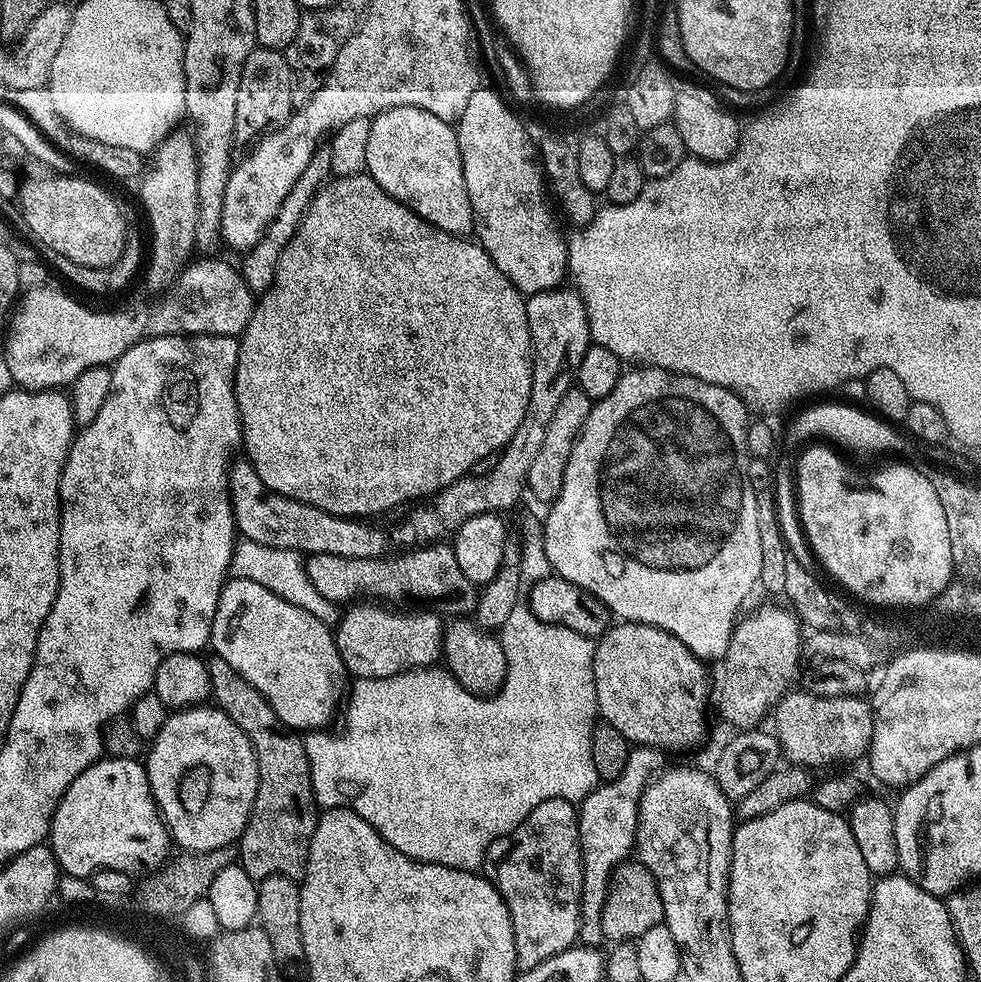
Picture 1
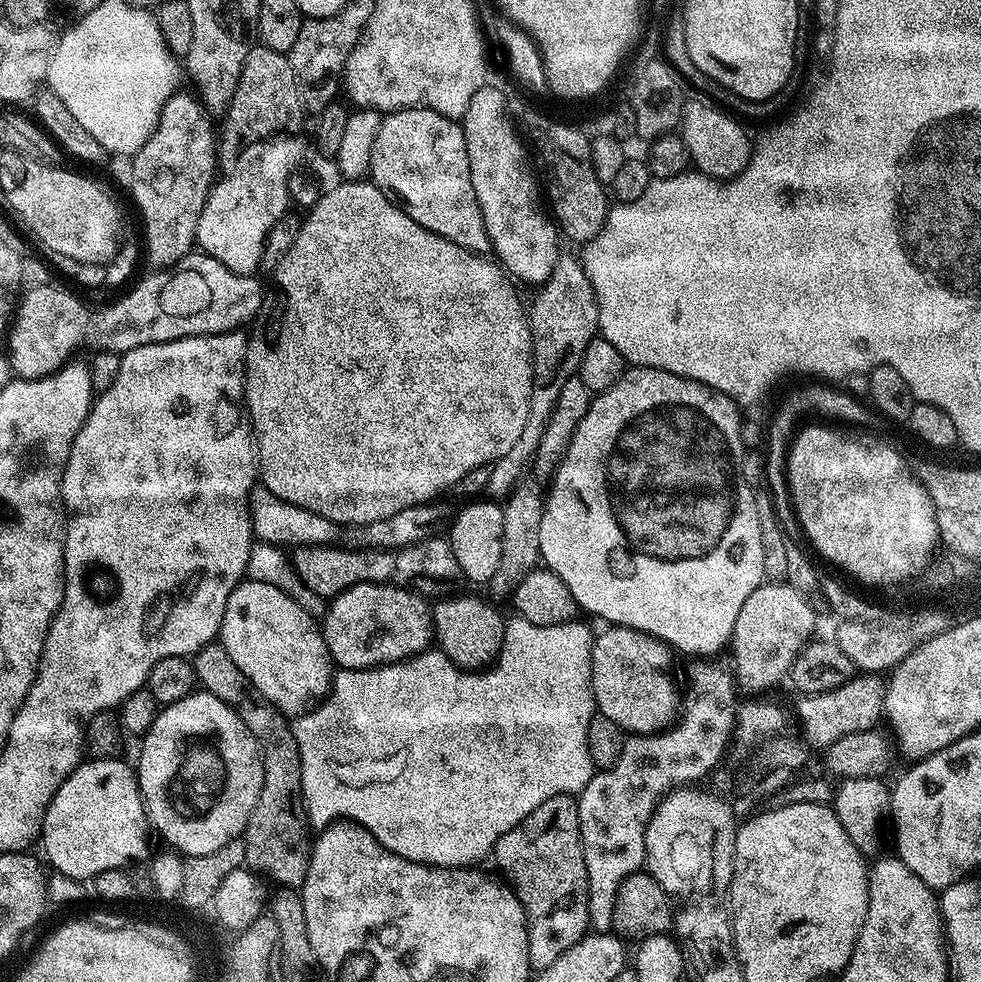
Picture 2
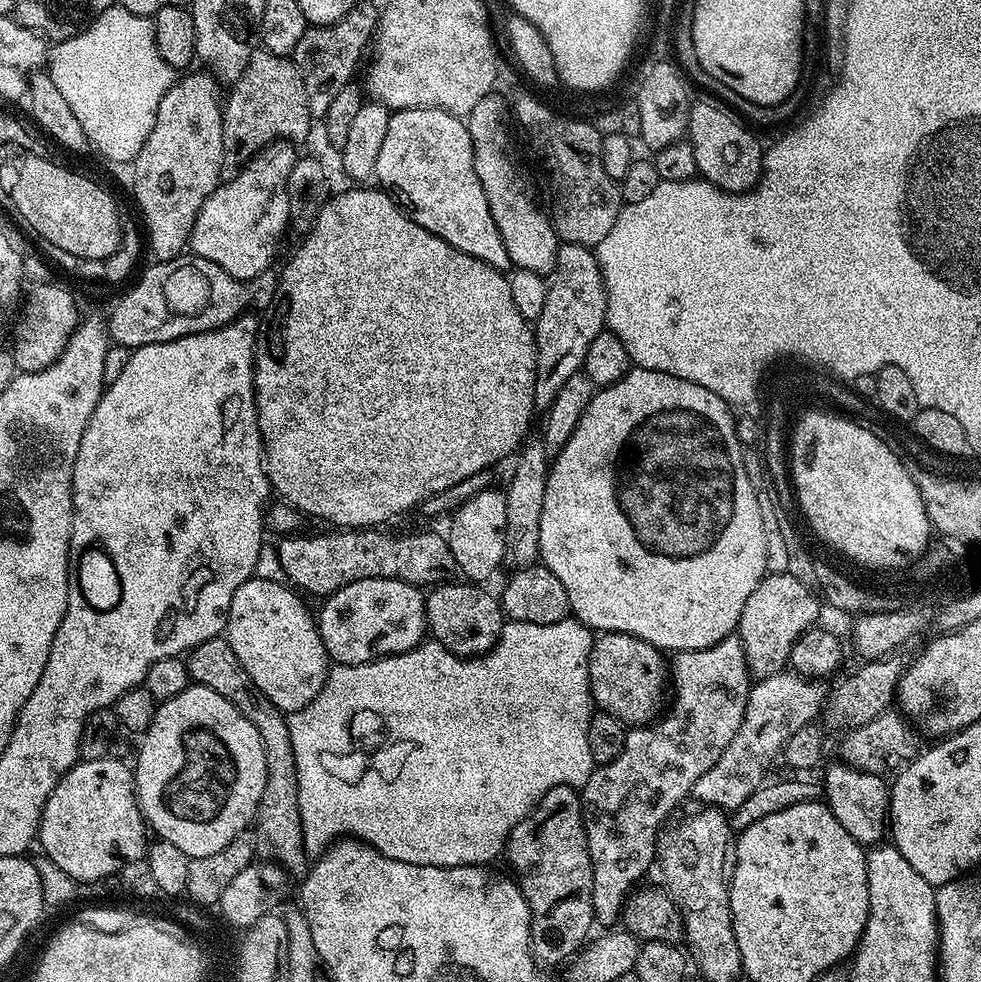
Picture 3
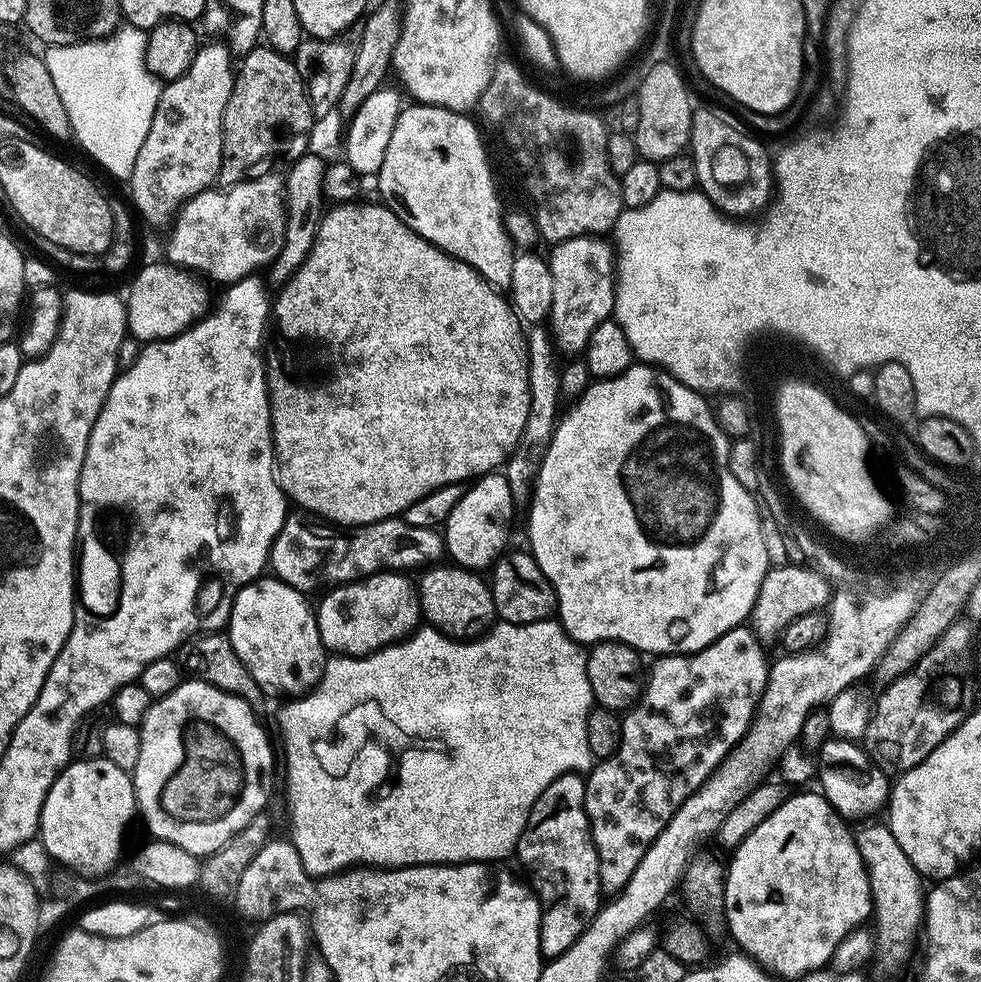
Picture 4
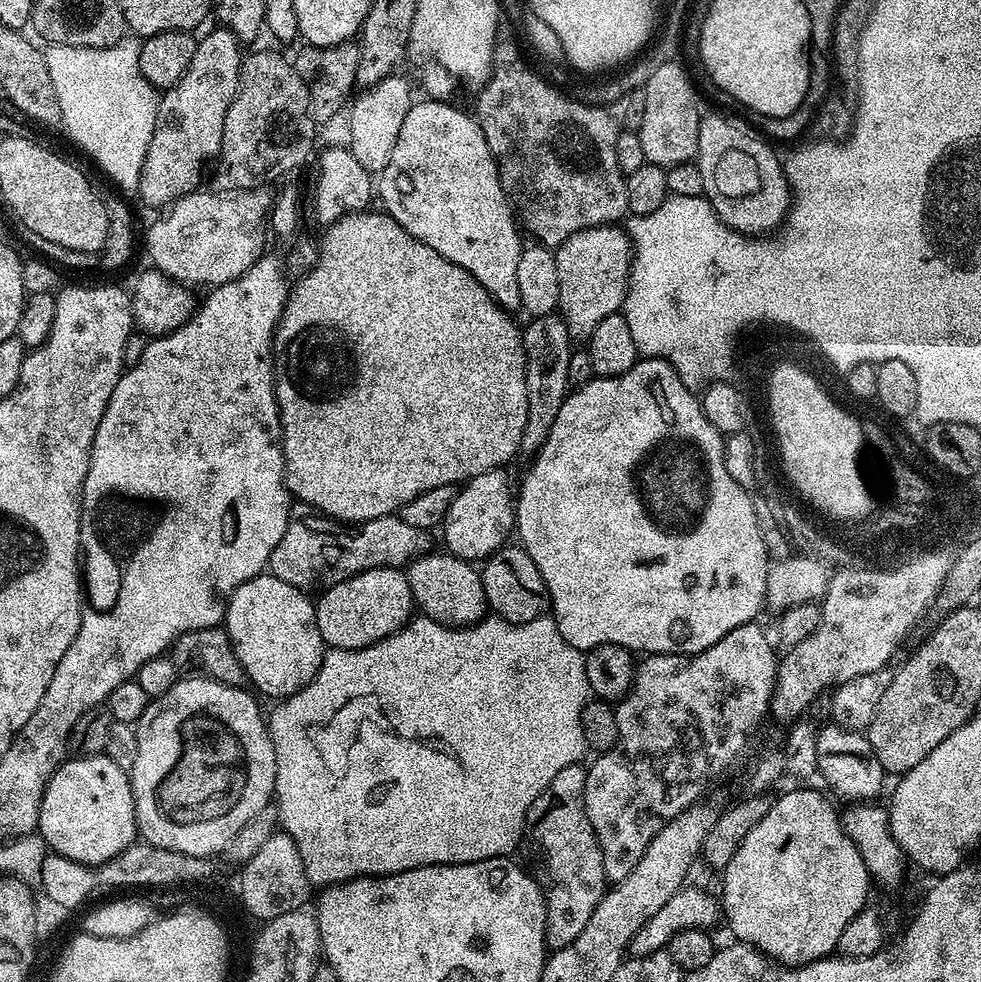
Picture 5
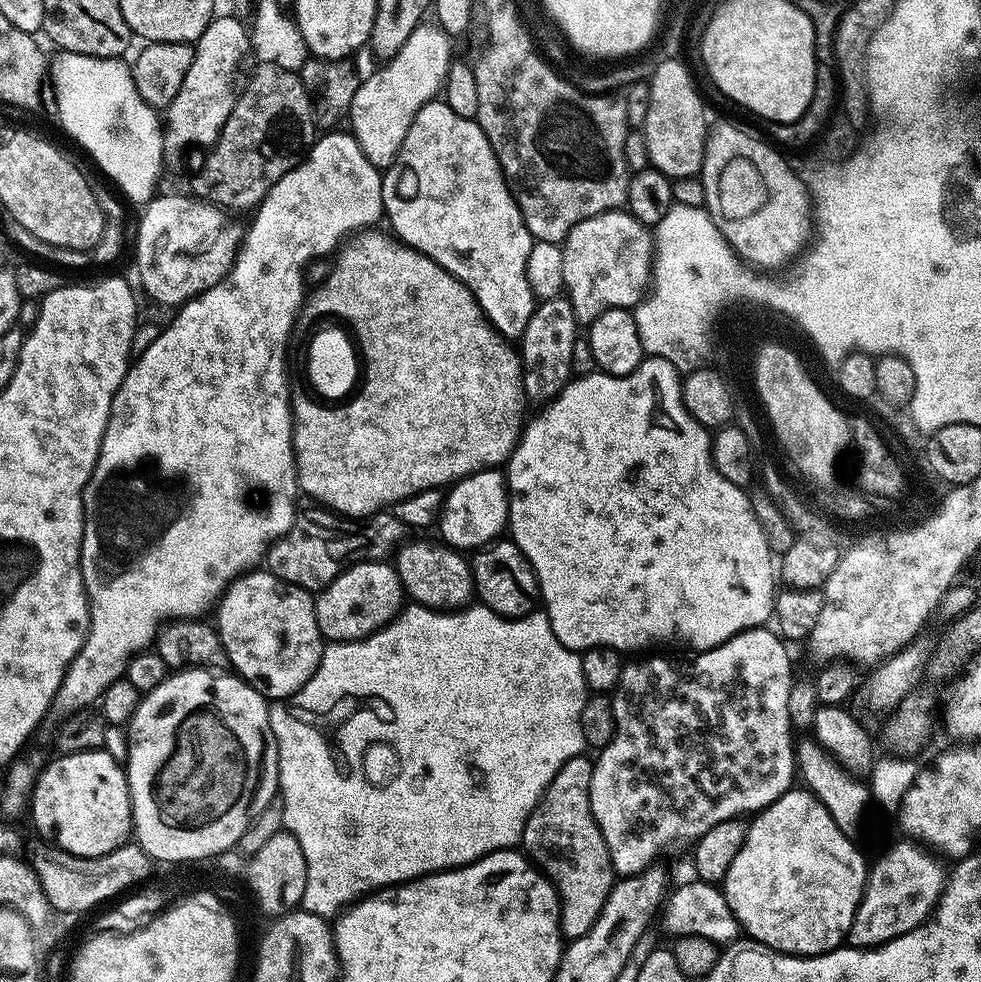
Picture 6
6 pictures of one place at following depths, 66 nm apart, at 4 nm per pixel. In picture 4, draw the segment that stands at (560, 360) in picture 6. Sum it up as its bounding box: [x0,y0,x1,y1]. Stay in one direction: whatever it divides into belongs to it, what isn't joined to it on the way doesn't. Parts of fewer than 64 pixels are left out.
[506,326,561,501]

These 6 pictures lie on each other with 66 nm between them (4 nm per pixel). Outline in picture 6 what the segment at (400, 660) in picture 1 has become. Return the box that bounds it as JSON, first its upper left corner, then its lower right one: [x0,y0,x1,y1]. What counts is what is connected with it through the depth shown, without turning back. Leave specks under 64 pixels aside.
[315,560,406,642]

